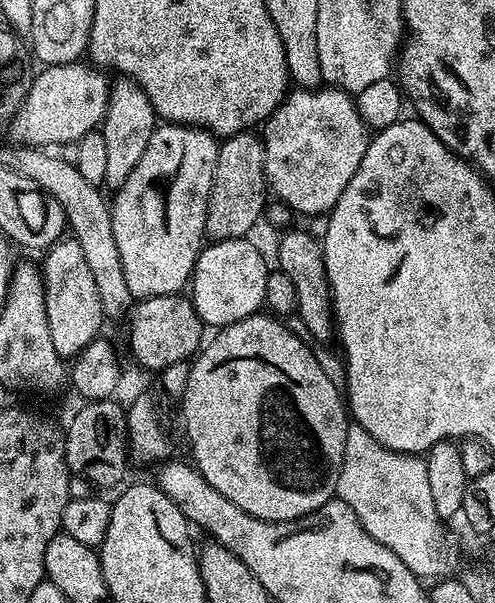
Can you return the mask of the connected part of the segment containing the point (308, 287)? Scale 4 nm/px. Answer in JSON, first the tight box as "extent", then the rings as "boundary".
{"extent":[276,232,335,342],"boundary":[[[285,232],[277,244],[276,267],[295,285],[297,311],[295,315],[303,320],[314,341],[325,342],[335,332],[333,298],[329,294],[329,279],[325,269],[325,250],[320,239],[309,232]]]}

